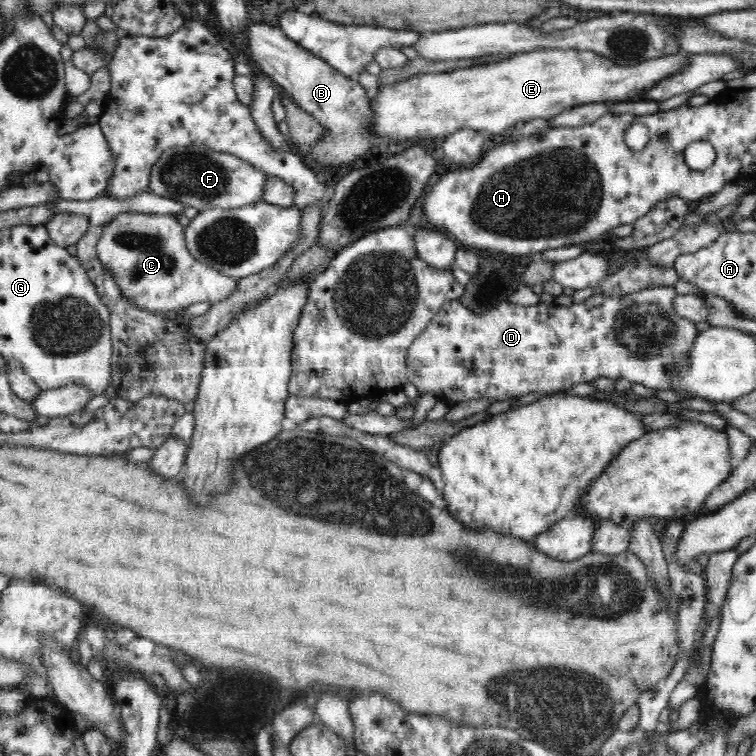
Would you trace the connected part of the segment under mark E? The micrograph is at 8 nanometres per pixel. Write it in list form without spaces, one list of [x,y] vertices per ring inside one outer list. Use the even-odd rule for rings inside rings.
[[[550,48],[526,53],[515,53],[502,60],[473,67],[456,69],[449,73],[420,73],[409,76],[391,85],[379,87],[372,92],[374,98],[375,120],[371,129],[379,138],[389,138],[392,142],[422,138],[428,136],[448,136],[462,129],[476,131],[486,130],[490,134],[509,132],[513,127],[533,118],[550,119],[565,110],[596,102],[608,100],[632,100],[644,90],[648,92],[654,85],[668,77],[675,76],[687,68],[690,54],[674,52],[660,58],[645,59],[644,62],[634,63],[636,66],[624,66],[622,63],[612,63],[610,58],[592,50],[576,50],[572,48]]]

